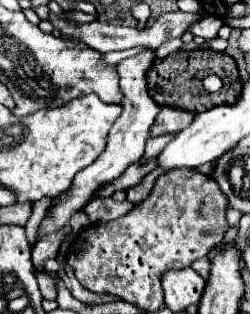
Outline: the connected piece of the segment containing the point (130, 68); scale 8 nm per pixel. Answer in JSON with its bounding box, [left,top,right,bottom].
[39,50,159,236]

